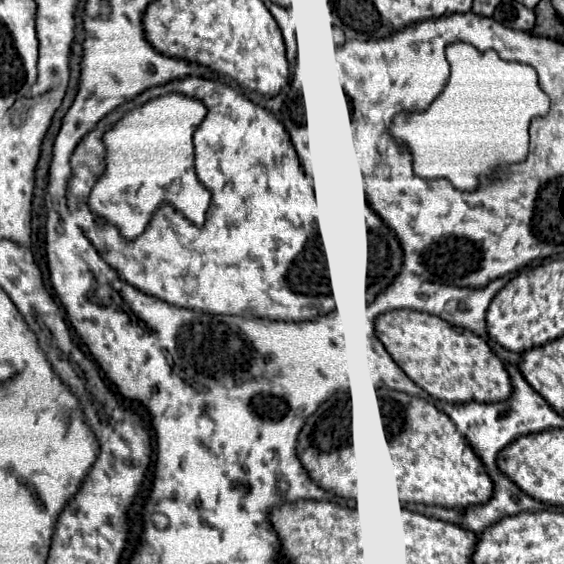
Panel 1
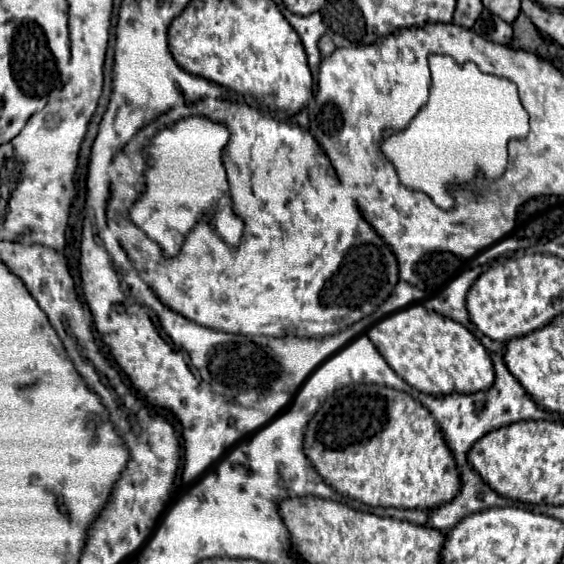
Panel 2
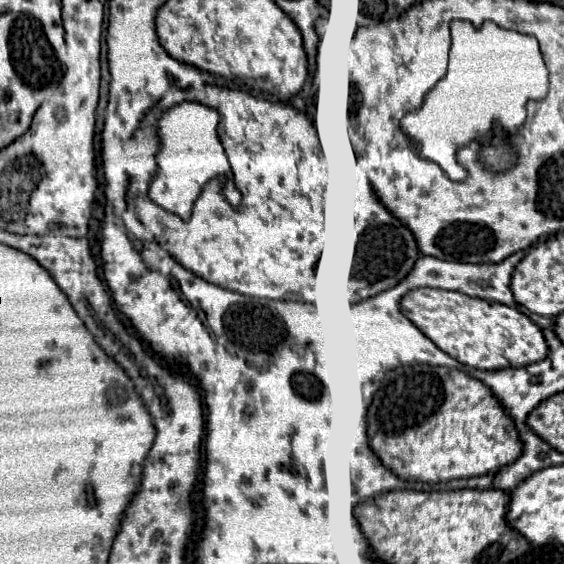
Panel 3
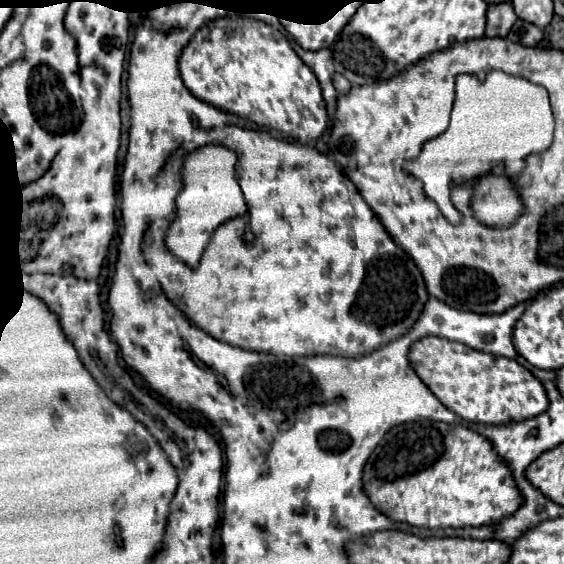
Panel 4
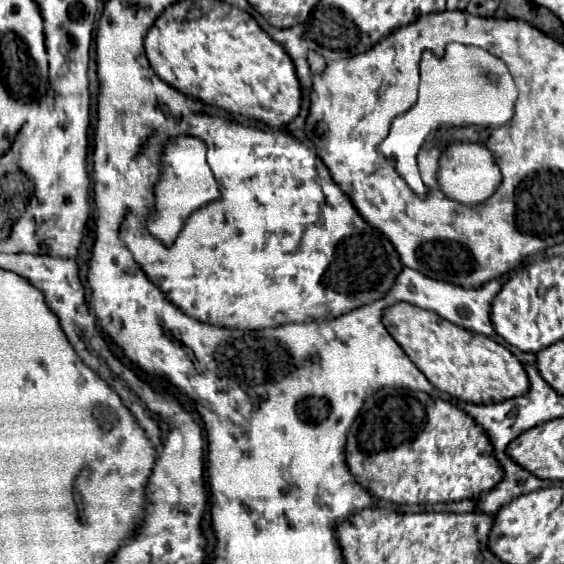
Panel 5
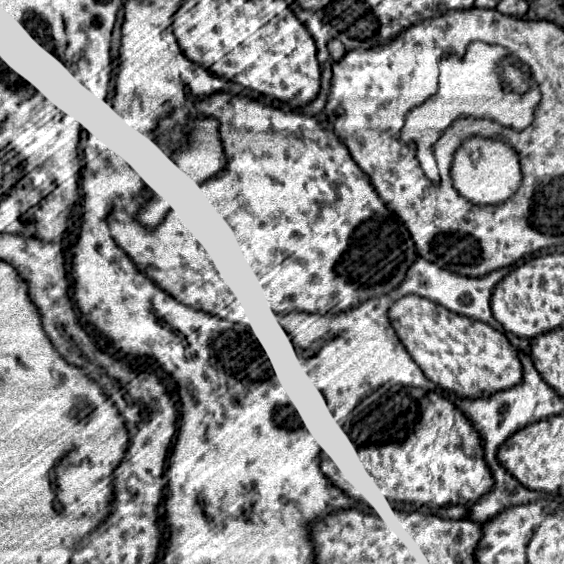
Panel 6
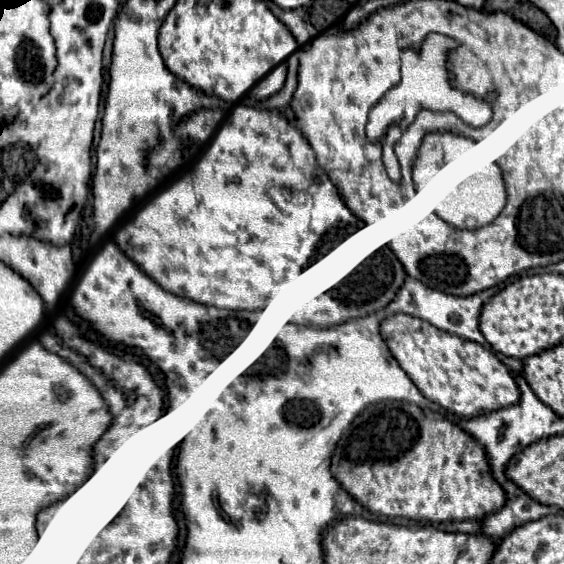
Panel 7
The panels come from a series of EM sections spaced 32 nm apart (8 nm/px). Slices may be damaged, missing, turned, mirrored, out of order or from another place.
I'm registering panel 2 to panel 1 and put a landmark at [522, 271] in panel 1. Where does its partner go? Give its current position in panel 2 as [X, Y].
[492, 264]

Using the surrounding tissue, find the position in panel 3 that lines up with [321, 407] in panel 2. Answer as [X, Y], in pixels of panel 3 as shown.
[373, 390]

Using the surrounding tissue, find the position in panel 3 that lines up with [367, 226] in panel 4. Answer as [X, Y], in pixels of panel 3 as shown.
[364, 198]

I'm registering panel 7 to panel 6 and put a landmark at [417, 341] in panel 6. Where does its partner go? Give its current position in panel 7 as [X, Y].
[408, 358]

